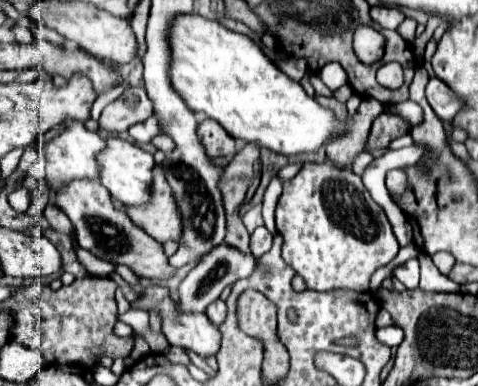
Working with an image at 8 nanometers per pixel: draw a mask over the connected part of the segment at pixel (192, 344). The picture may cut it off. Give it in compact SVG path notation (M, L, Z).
M147 287L141 295L141 299L133 305L137 309L147 309L151 305L157 305L161 319L163 319L163 335L167 337L167 341L171 345L183 347L187 351L195 351L199 357L207 359L207 357L215 357L219 353L219 343L221 343L221 335L217 331L217 327L213 323L209 323L207 315L203 313L179 313L175 307L175 301L169 297L169 291L165 287Z

